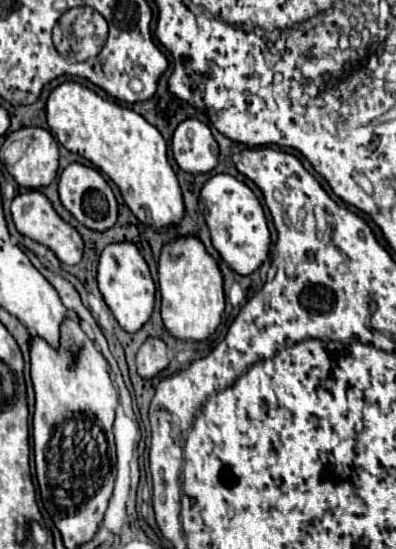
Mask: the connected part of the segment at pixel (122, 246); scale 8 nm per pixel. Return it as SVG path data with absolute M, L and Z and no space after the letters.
M116 242L102 250L98 264L98 288L122 330L130 334L138 332L150 320L154 310L154 280L134 244Z

